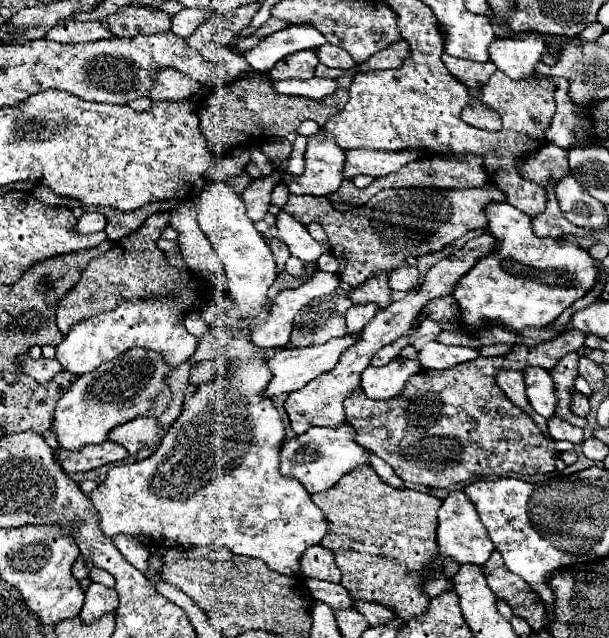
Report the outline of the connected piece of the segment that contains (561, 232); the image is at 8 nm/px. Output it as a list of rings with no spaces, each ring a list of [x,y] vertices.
[[[546,184],[544,186],[548,202],[546,202],[546,210],[538,216],[532,218],[532,226],[536,236],[550,236],[550,238],[566,238],[566,236],[582,236],[582,228],[576,228],[574,224],[570,224],[558,206],[558,200],[554,198],[554,184]]]

